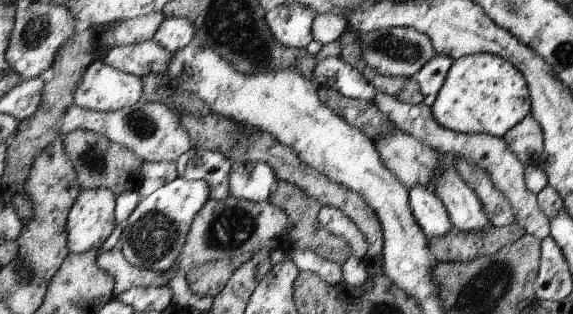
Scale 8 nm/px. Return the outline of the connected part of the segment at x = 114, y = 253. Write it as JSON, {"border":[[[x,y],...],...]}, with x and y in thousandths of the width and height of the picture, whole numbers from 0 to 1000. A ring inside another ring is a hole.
{"border":[[[206,783],[173,803],[171,847],[199,882],[201,949],[229,914],[291,911],[297,901],[288,892],[288,863],[269,866],[225,841]]]}

